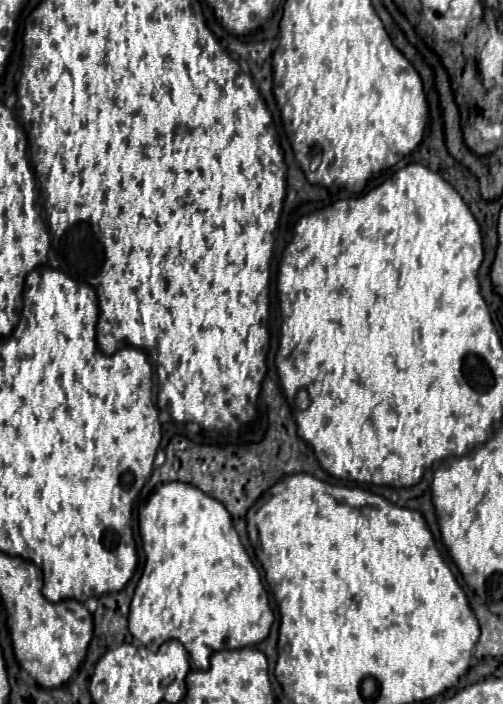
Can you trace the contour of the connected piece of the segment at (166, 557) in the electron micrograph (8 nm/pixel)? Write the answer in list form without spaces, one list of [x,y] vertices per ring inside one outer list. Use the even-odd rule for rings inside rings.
[[[166,482],[140,508],[140,536],[146,552],[142,578],[130,604],[130,632],[148,650],[158,650],[166,640],[180,640],[192,664],[200,670],[210,668],[210,656],[220,650],[236,650],[266,640],[274,614],[260,572],[248,558],[228,510],[218,500],[206,496],[192,484]]]

